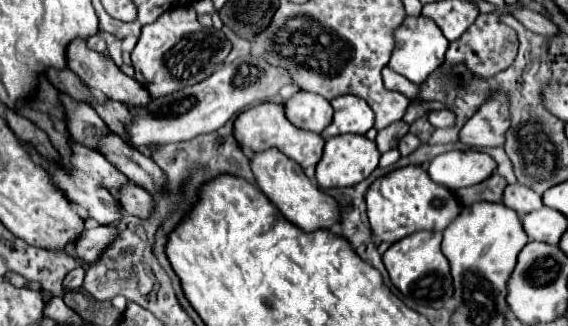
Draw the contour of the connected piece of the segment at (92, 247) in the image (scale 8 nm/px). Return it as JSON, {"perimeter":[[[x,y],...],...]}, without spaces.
{"perimeter":[[[106,225],[106,227],[96,227],[96,229],[86,229],[82,233],[82,237],[74,243],[72,255],[78,259],[84,259],[88,263],[94,263],[98,259],[98,255],[102,255],[102,251],[106,251],[106,247],[114,241],[114,227]]]}

